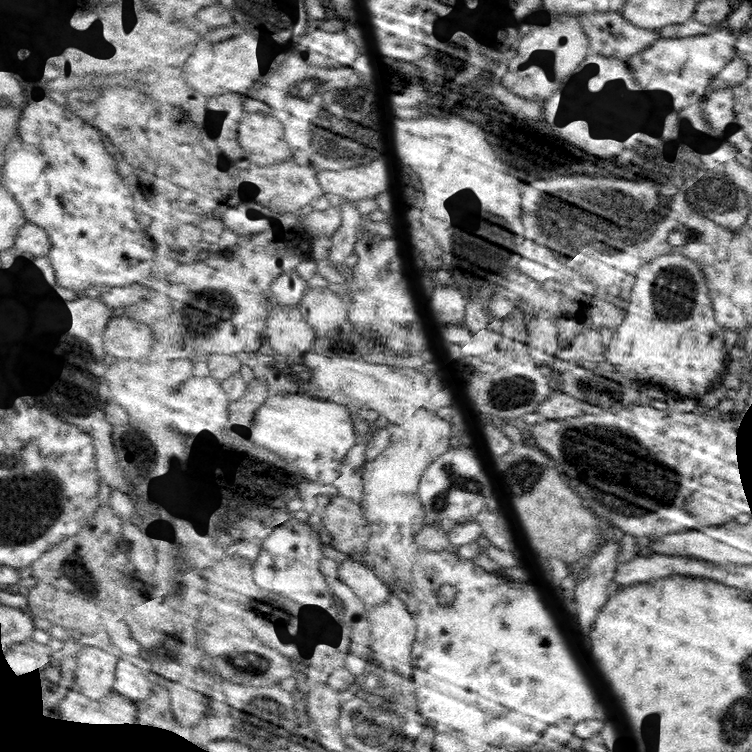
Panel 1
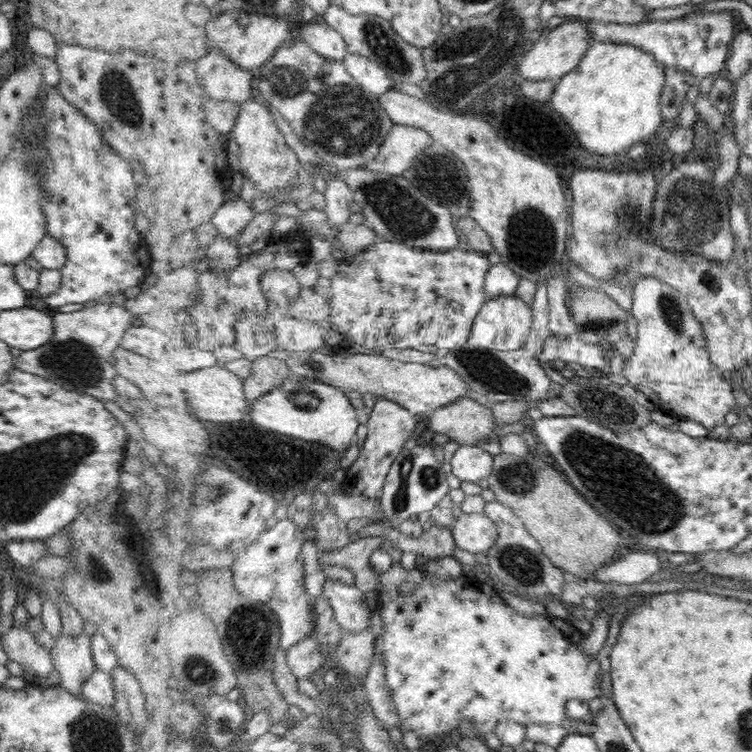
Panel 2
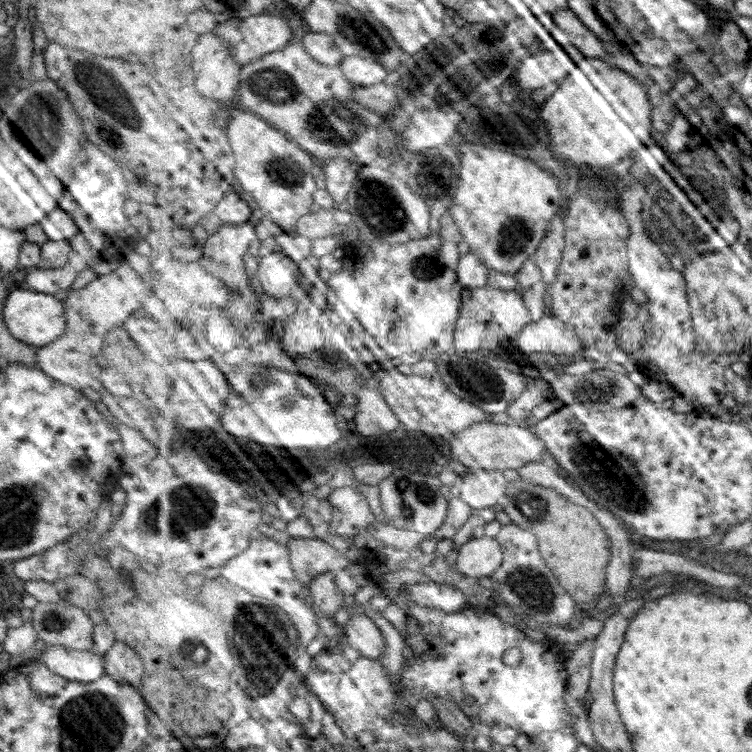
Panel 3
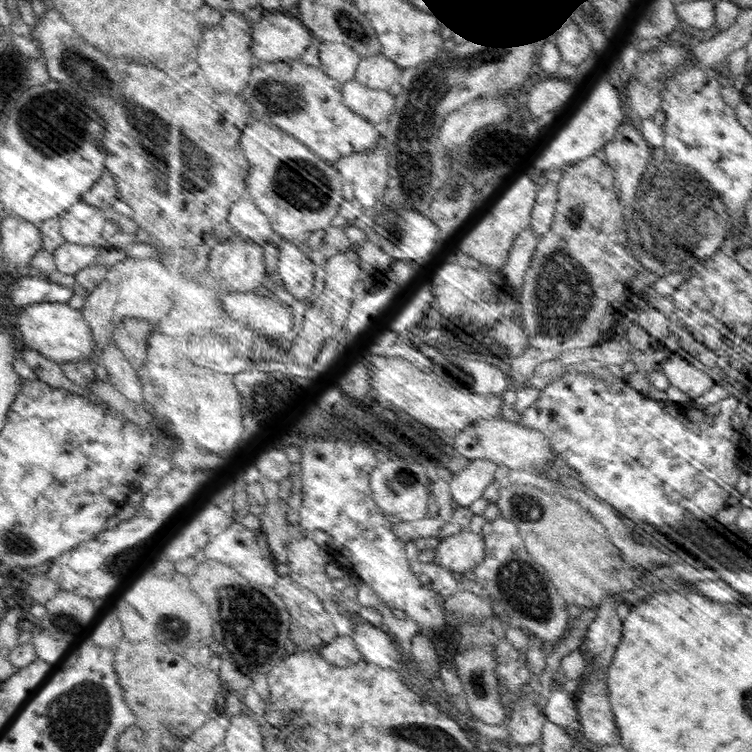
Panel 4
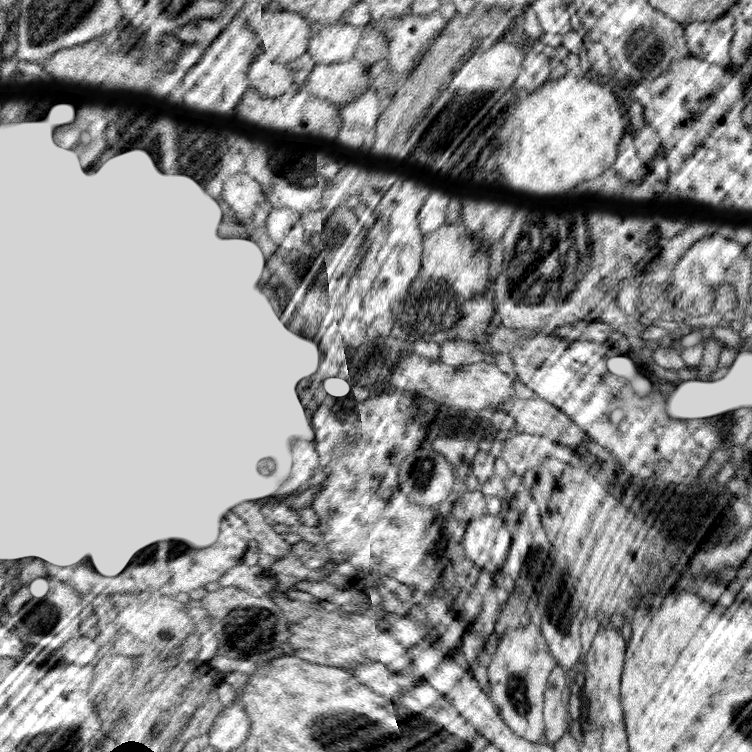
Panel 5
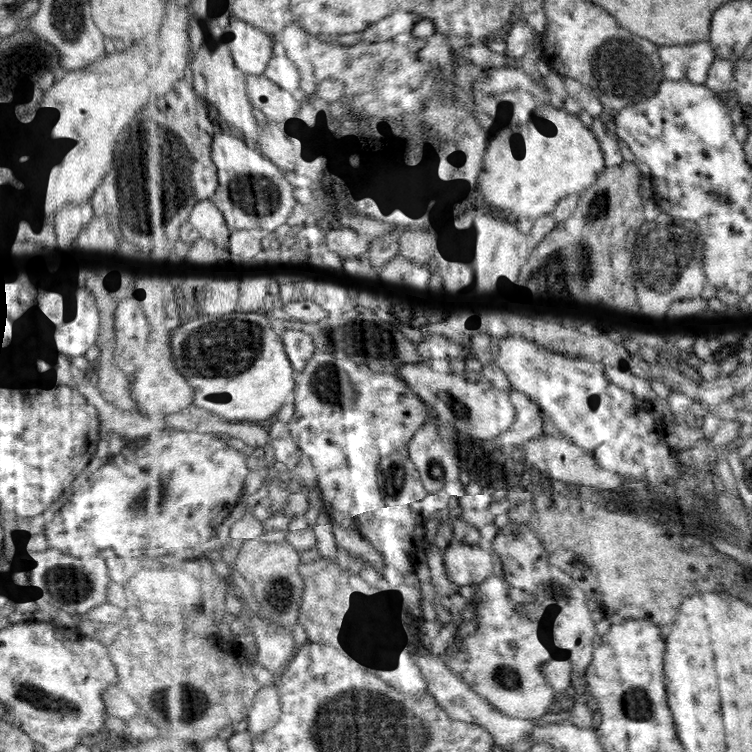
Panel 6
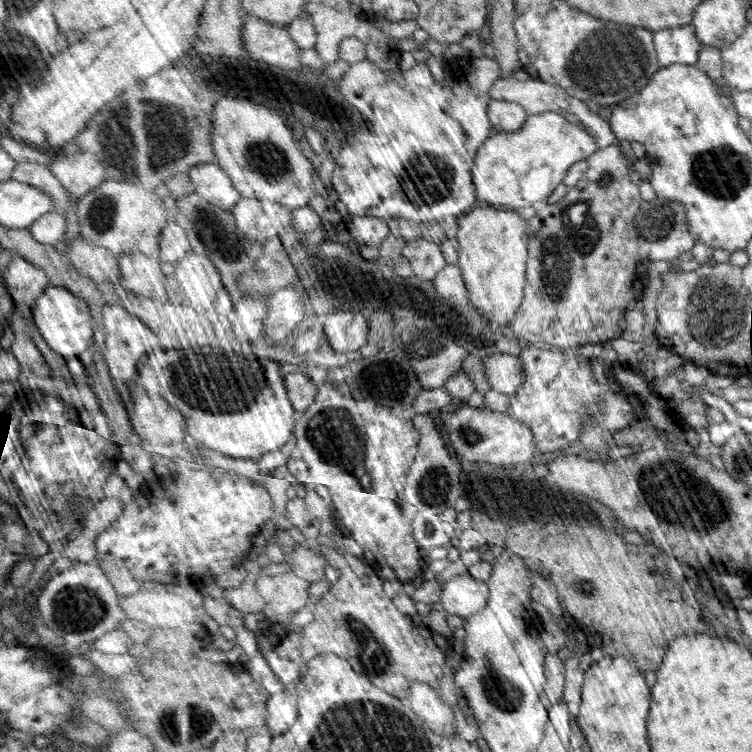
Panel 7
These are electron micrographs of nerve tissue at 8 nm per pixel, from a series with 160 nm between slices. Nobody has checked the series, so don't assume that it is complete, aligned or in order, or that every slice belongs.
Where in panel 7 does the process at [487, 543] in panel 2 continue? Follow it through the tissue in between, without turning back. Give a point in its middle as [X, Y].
[464, 596]

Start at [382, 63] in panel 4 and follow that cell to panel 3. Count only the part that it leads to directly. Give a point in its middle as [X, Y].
[362, 71]

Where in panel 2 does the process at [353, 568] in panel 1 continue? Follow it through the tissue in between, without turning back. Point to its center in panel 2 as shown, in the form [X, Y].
[349, 606]

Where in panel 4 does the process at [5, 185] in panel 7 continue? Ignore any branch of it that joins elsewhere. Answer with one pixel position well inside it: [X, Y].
[19, 240]

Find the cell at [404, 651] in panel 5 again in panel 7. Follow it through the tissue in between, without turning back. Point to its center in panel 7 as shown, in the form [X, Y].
[425, 701]

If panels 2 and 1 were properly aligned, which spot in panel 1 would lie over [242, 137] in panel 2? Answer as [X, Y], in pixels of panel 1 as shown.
[240, 145]

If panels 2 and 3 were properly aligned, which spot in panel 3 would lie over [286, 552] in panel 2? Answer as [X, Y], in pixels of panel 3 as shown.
[271, 560]

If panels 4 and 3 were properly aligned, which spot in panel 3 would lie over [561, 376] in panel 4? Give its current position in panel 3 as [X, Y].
[572, 385]

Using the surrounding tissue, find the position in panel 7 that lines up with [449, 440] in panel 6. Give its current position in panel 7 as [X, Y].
[448, 470]

